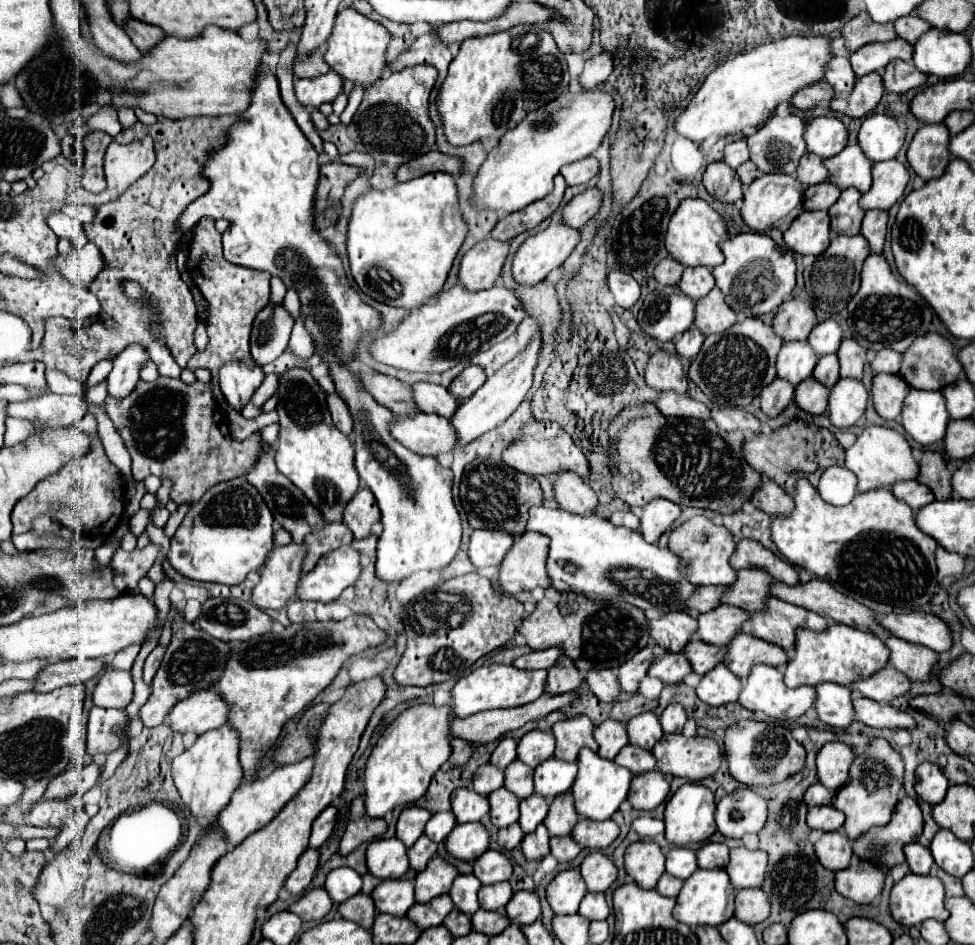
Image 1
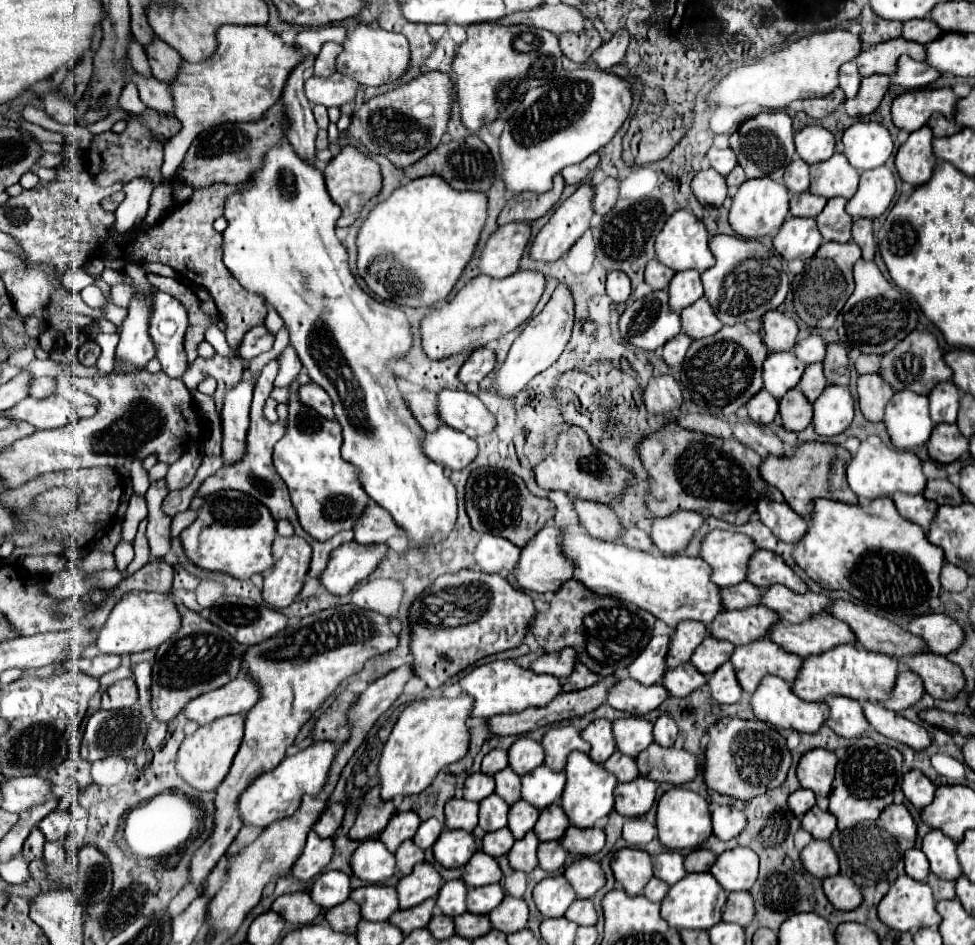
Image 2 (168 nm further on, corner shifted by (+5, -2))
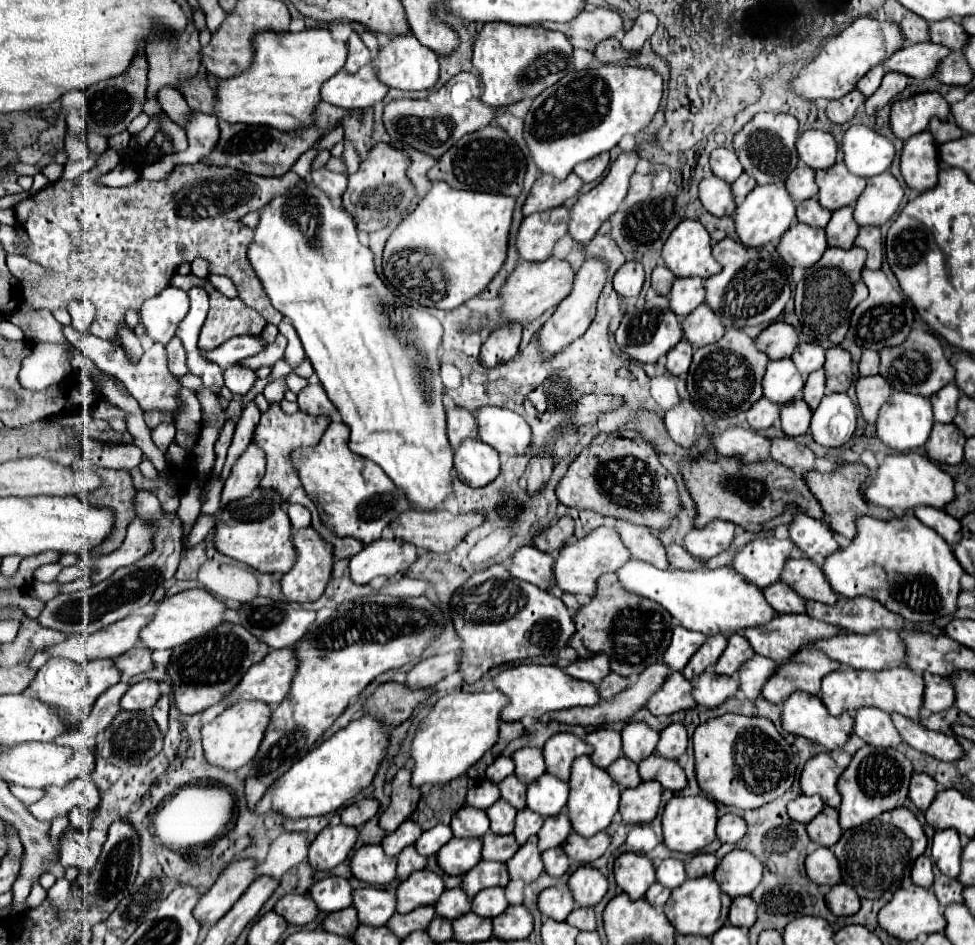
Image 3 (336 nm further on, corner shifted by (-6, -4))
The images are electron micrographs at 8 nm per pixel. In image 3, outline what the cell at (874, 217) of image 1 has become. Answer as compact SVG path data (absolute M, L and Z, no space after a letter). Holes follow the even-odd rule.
M861 227L855 239L855 245L867 251L865 269L881 267L881 231L879 227Z

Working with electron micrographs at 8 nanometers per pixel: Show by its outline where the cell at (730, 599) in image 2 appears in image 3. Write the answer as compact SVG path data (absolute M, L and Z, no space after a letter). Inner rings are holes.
M779 581L771 587L765 589L765 597L767 601L773 605L773 609L777 609L779 613L805 613L805 603L807 599L799 597L787 583Z

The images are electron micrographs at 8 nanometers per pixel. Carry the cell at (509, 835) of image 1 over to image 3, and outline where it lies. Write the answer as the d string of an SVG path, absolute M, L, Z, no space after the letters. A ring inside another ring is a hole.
M491 831L483 835L483 861L505 863L515 855L517 849L519 845L513 835L495 835Z

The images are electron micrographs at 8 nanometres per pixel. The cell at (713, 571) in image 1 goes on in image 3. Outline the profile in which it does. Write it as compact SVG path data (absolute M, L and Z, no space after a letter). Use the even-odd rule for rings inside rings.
M771 535L759 537L737 551L733 567L747 581L765 589L781 579L785 561L789 559L793 547L795 545L789 539L777 539Z

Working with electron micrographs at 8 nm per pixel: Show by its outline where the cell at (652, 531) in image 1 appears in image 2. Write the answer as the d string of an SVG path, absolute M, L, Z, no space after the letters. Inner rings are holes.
M676 511L668 517L656 517L652 519L650 539L662 553L676 553L686 547L702 521L702 515L694 511Z

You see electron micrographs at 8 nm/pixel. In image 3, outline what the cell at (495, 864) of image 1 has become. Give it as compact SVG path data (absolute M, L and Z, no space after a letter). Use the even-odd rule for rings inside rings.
M479 861L479 865L475 865L475 869L469 869L463 875L463 883L461 887L465 889L465 893L469 897L475 897L481 889L487 887L505 887L509 881L507 877L507 865L505 863L495 863L495 861Z

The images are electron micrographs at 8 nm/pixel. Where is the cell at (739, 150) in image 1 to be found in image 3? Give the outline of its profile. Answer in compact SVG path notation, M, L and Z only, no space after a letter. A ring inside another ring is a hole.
M725 147L711 151L709 163L711 163L713 175L717 175L719 179L723 179L723 181L729 183L729 185L743 173L743 167L741 167L741 163L739 163L735 151L725 149Z

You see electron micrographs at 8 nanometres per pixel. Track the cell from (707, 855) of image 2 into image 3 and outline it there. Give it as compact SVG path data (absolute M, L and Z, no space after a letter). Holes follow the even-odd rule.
M699 853L699 855L695 855L695 857L685 865L685 871L687 871L687 877L693 879L693 877L713 875L715 867L717 867L717 857L715 857L715 855Z

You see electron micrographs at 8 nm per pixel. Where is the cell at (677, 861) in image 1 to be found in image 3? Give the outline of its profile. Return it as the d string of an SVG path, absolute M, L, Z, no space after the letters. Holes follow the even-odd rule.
M665 859L657 867L657 883L667 885L669 889L679 887L687 879L685 865L679 859Z

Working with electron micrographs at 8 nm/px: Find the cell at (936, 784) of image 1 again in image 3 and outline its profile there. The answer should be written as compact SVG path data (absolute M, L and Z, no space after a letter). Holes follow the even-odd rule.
M915 773L911 777L911 785L909 785L909 799L913 801L913 805L921 811L925 811L933 797L937 795L937 783L933 781L933 777L927 777L925 773Z

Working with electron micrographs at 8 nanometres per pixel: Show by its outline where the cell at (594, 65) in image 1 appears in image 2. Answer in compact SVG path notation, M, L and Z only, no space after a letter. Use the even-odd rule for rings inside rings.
M620 29L612 35L612 39L604 45L600 45L594 53L592 53L592 63L596 65L596 69L600 71L608 71L610 67L618 65L624 59L626 47L630 43L630 33L626 29Z

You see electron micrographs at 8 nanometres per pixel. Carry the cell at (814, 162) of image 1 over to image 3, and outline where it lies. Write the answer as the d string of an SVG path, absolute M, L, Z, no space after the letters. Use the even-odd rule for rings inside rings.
M799 163L787 177L785 187L795 203L801 203L805 199L811 199L817 195L817 183L815 183L815 171L811 171L807 165Z

